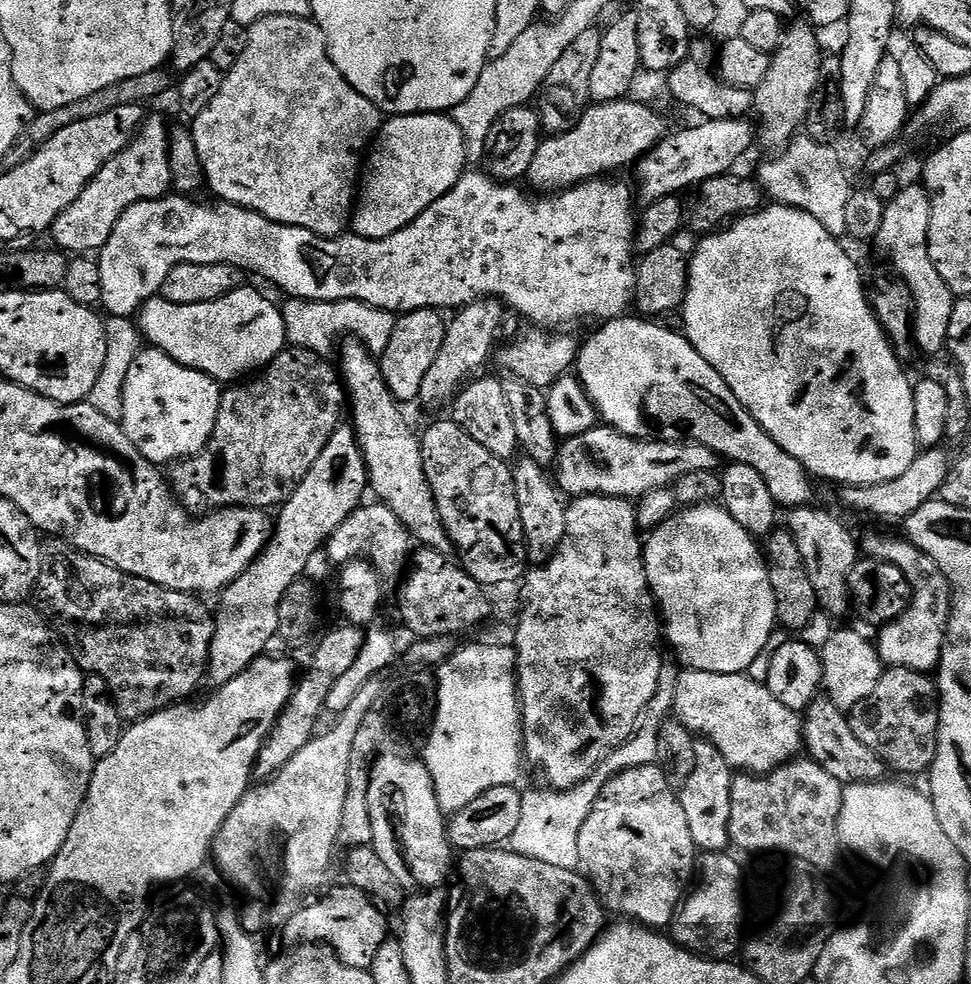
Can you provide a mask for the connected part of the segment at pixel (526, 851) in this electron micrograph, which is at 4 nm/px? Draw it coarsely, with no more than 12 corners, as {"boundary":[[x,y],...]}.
{"boundary":[[672,692],[578,786],[525,791],[511,851],[565,874],[578,834],[618,774],[658,761]]}

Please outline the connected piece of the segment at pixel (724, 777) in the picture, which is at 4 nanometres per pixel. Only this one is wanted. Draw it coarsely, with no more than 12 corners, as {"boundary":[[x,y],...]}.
{"boundary":[[697,743],[678,795],[701,853],[729,847],[734,770]]}

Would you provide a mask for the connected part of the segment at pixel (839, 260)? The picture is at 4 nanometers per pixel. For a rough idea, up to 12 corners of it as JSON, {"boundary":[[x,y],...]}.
{"boundary":[[775,202],[707,233],[682,332],[836,486],[918,454],[855,262]]}

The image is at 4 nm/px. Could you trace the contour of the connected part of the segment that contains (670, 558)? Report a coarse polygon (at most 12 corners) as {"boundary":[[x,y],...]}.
{"boundary":[[716,502],[643,541],[685,669],[747,673],[777,631],[761,545]]}

